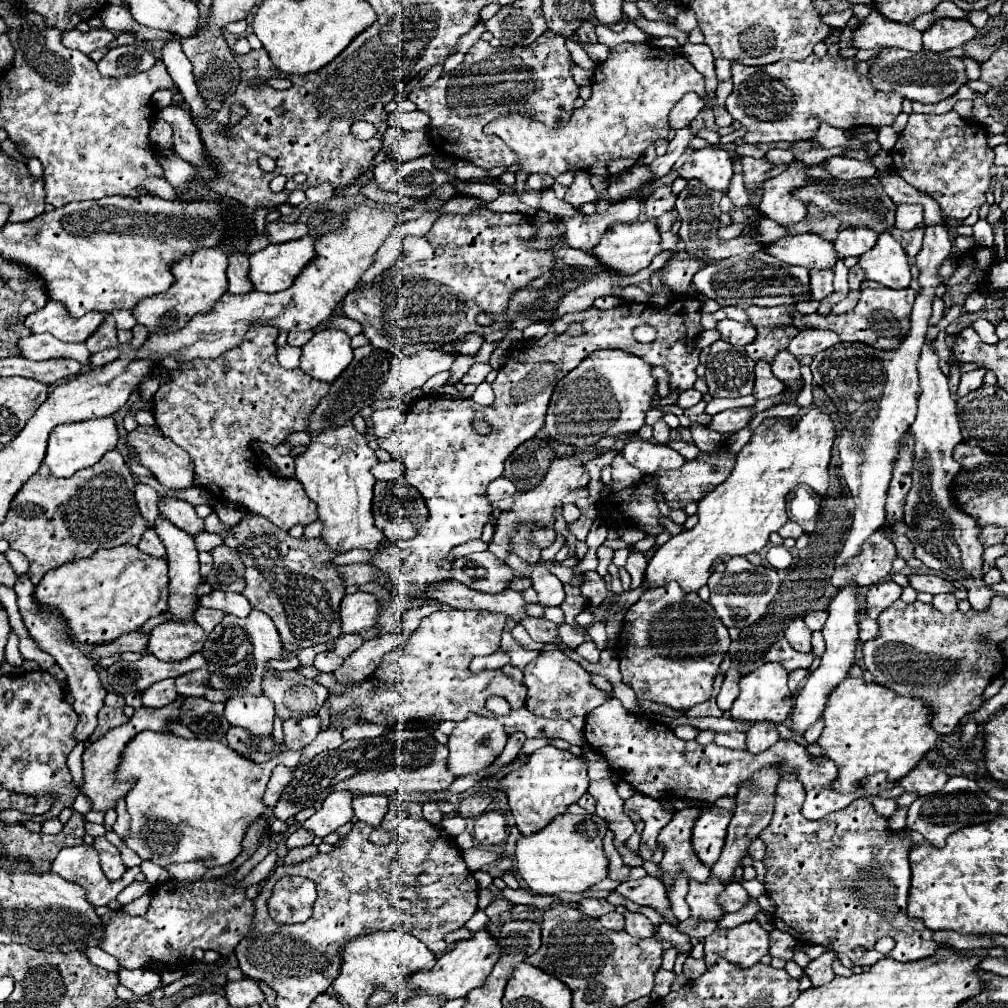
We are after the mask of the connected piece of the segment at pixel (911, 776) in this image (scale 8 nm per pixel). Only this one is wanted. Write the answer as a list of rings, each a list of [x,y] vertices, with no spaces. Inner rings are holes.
[[[922,759],[916,769],[912,769],[904,779],[898,781],[898,785],[904,791],[918,791],[920,795],[928,795],[928,793],[940,791],[946,785],[946,781],[948,781],[948,775],[942,769],[928,765]]]

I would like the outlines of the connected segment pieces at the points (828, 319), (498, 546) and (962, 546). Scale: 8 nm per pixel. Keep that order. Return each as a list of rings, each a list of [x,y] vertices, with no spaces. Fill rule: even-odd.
[[[864,281],[862,283],[862,297],[858,305],[850,313],[822,316],[818,313],[806,315],[802,319],[794,319],[792,327],[796,329],[828,329],[838,333],[840,343],[864,343],[876,349],[896,349],[900,341],[908,335],[910,329],[910,313],[912,305],[916,301],[916,291],[914,289],[888,289],[884,285],[876,285],[874,281]]]
[[[590,447],[590,449],[576,449],[574,453],[566,455],[566,457],[560,457],[560,459],[554,459],[546,477],[542,479],[542,483],[528,491],[528,493],[516,493],[516,501],[514,505],[508,509],[508,511],[500,511],[500,517],[498,517],[498,525],[496,525],[496,533],[494,533],[494,539],[490,543],[490,551],[500,559],[504,561],[508,555],[510,555],[510,533],[512,533],[512,527],[516,527],[516,521],[526,521],[526,519],[532,519],[532,521],[538,521],[538,523],[544,523],[546,529],[538,529],[534,531],[534,543],[540,545],[542,549],[552,545],[554,539],[556,539],[556,533],[554,533],[554,507],[574,489],[582,489],[588,485],[590,481],[590,475],[586,473],[586,463],[594,457],[600,457],[600,449],[596,447]]]
[[[932,343],[922,347],[918,361],[922,395],[918,399],[918,415],[910,431],[914,433],[914,467],[912,467],[912,489],[904,499],[904,523],[908,525],[906,537],[916,545],[916,557],[934,573],[950,575],[968,591],[968,601],[974,611],[984,611],[990,599],[996,595],[990,585],[984,583],[982,573],[982,553],[980,543],[982,527],[976,525],[974,517],[968,517],[956,501],[952,501],[952,483],[962,469],[954,461],[952,451],[962,441],[960,423],[956,415],[956,401],[948,389],[948,377],[938,367],[938,355],[932,351]]]

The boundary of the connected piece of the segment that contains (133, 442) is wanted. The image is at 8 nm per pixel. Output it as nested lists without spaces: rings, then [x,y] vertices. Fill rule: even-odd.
[[[138,427],[128,433],[126,443],[138,451],[138,461],[154,473],[160,485],[172,491],[194,487],[194,465],[190,455],[164,437],[158,427]]]

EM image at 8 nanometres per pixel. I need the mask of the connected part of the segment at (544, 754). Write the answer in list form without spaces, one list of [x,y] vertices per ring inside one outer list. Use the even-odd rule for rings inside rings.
[[[546,745],[534,751],[530,759],[520,761],[516,769],[510,775],[506,775],[500,783],[508,795],[510,811],[516,819],[520,835],[532,835],[538,833],[544,825],[548,825],[554,817],[564,815],[564,811],[570,805],[578,803],[578,799],[588,791],[590,779],[586,765],[578,757],[574,757],[570,751]]]

